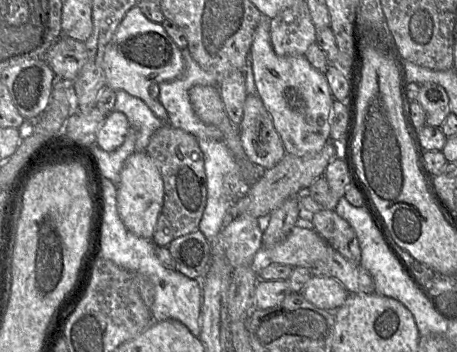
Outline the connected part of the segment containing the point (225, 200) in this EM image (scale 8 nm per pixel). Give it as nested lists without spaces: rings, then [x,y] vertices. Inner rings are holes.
[[[197,140],[204,158],[207,183],[207,204],[199,224],[199,231],[211,244],[222,228],[234,219],[229,214],[229,208],[246,192],[246,187],[249,187],[249,185],[243,181],[237,163],[222,140]]]

